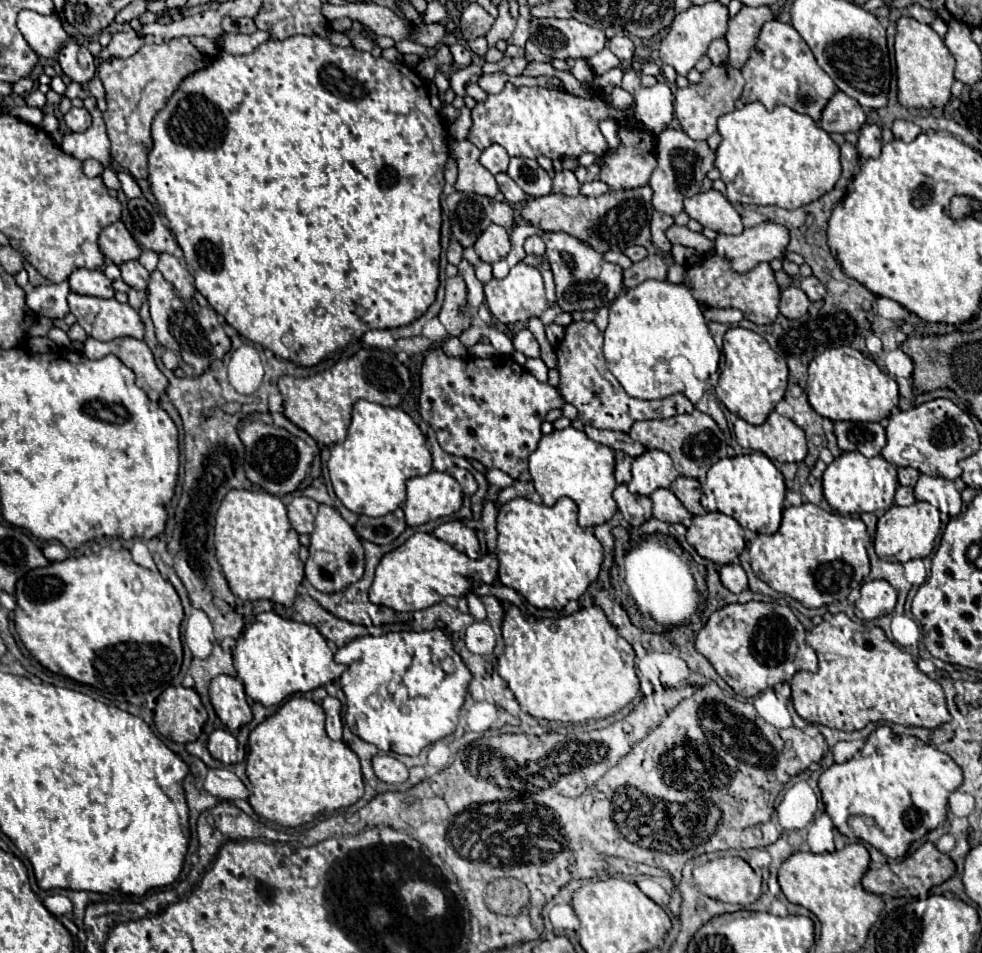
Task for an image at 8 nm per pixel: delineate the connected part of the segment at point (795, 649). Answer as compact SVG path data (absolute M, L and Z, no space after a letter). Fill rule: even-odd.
M776 602L728 604L698 630L696 650L708 658L718 676L740 696L756 696L800 670L818 670L816 652L804 642L804 626L788 606Z

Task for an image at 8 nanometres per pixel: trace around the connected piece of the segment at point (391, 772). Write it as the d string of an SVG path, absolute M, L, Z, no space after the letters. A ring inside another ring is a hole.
M382 754L372 758L372 768L376 776L388 784L402 784L408 778L408 768L394 756Z

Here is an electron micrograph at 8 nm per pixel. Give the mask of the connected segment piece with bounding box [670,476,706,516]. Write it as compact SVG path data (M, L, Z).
M680 476L680 478L676 478L676 480L670 484L670 490L672 490L672 492L676 494L676 498L688 508L690 514L694 514L694 516L706 514L706 510L704 510L702 504L700 504L702 490L700 490L700 482L698 482L698 480Z

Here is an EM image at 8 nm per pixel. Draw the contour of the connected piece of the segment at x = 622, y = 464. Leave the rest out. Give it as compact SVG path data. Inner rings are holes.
M616 452L616 482L626 484L630 480L630 466L632 466L632 456L626 452Z

